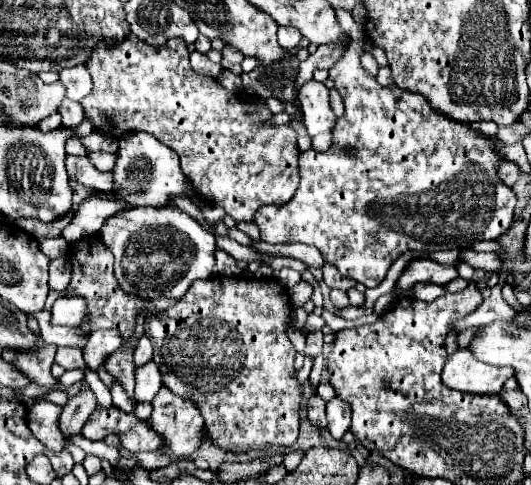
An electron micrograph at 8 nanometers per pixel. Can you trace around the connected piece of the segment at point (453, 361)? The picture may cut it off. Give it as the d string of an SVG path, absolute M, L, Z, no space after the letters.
M467 348L451 354L441 372L441 380L445 386L459 392L481 396L499 394L505 380L511 376L513 376L511 368L497 368L491 364L483 364L475 360L475 356Z

